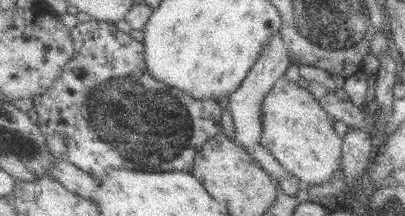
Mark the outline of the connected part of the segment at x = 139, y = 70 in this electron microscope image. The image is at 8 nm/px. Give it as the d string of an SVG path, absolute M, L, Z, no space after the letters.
M91 18L87 22L78 22L72 29L71 37L76 45L76 56L66 65L64 75L54 83L47 93L35 95L31 106L35 108L38 114L38 125L45 134L49 151L55 159L69 161L79 169L93 174L93 177L104 178L110 169L119 169L129 167L135 170L145 170L147 172L189 172L192 173L196 164L197 154L204 148L205 143L213 139L216 135L224 133L223 131L223 109L219 105L219 100L215 99L195 99L192 95L171 87L162 81L157 81L150 74L146 62L145 44L135 41L129 33L117 31L113 22L95 20Z

